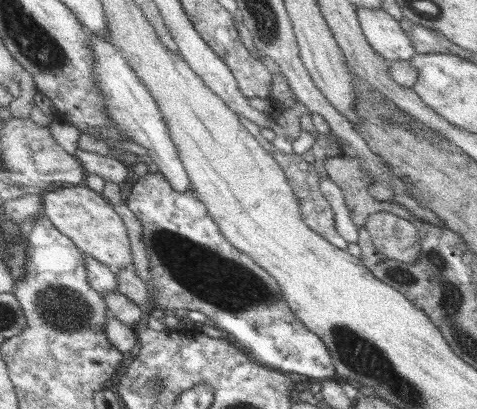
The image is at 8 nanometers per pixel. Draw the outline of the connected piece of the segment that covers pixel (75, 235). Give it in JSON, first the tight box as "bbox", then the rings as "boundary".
{"bbox":[41,184,133,273],"boundary":[[[83,184],[42,194],[41,214],[65,234],[86,256],[106,264],[116,273],[133,262],[129,236],[120,215],[102,195]]]}

